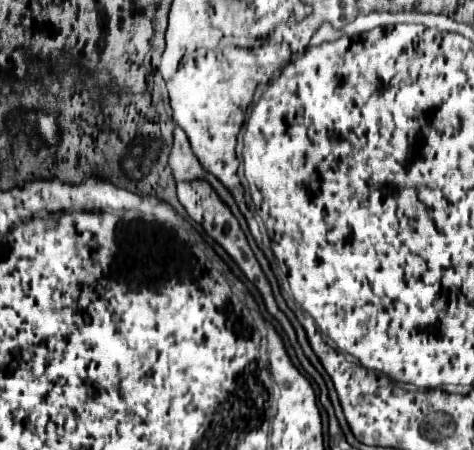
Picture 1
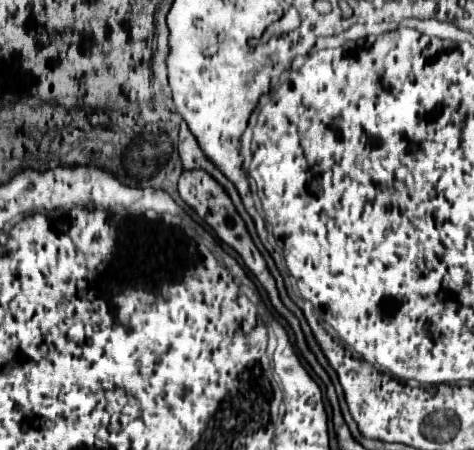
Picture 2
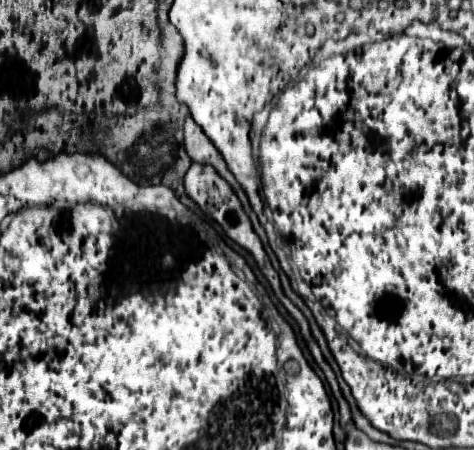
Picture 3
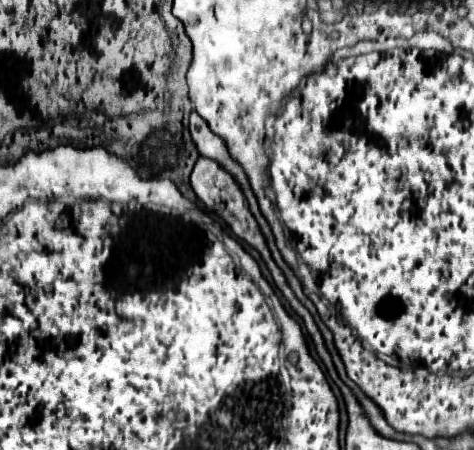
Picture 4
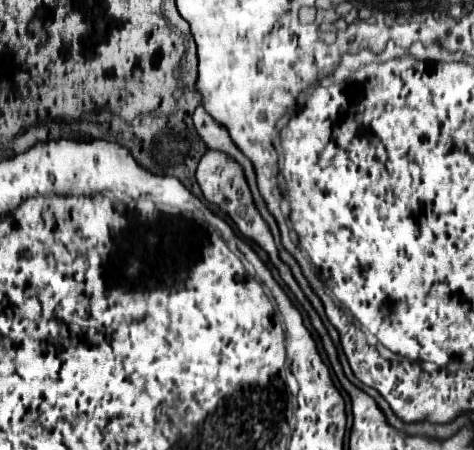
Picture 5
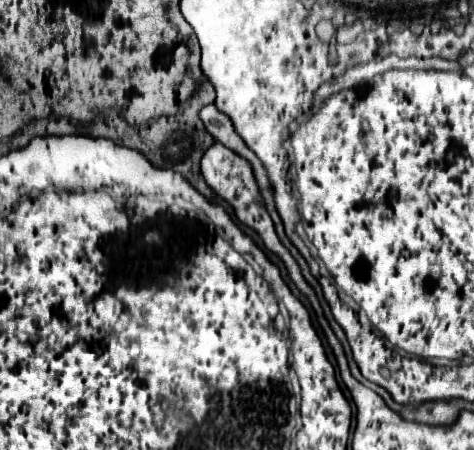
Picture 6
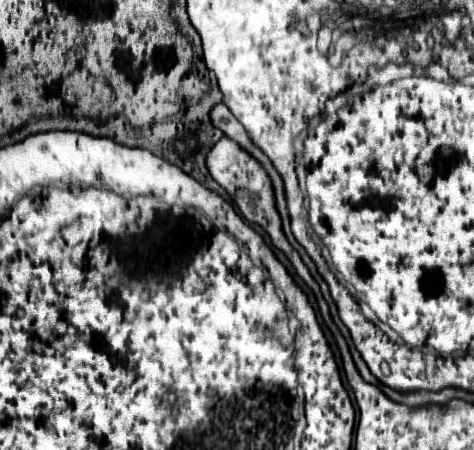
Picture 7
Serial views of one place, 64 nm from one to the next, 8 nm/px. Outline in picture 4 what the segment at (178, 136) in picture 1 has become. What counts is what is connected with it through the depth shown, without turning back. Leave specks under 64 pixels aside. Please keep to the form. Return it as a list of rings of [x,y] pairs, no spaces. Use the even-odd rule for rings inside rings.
[[[198,112],[190,114],[190,132],[192,132],[192,140],[194,140],[196,148],[202,152],[202,156],[218,160],[224,168],[228,166],[232,156],[230,156],[224,140],[218,138],[212,130],[208,130],[208,124],[198,116]]]

